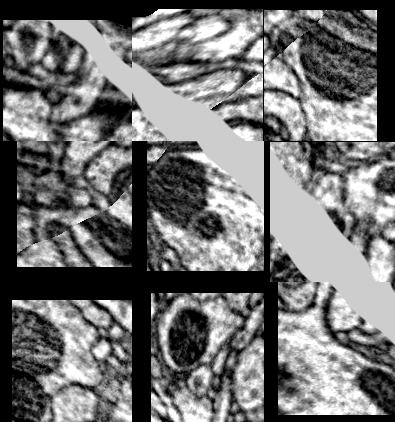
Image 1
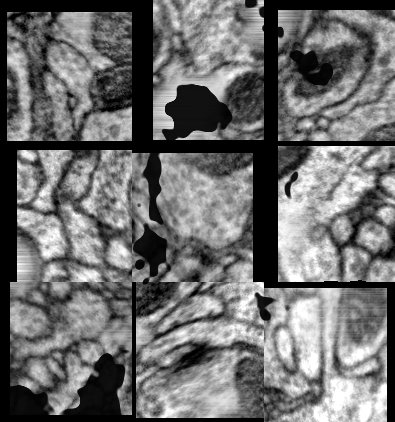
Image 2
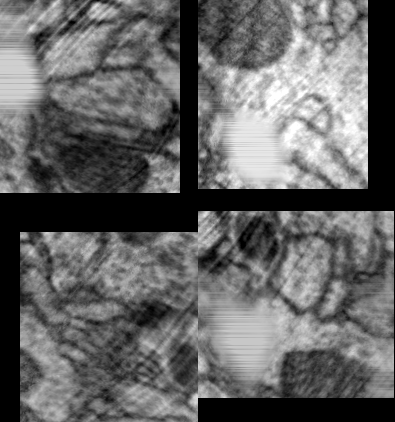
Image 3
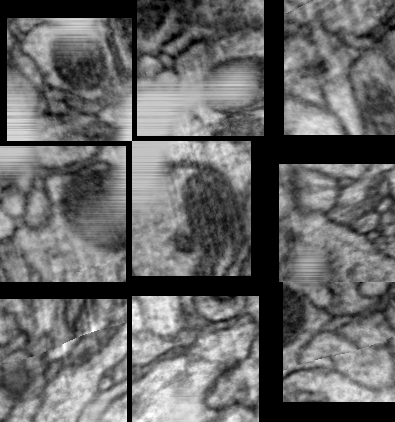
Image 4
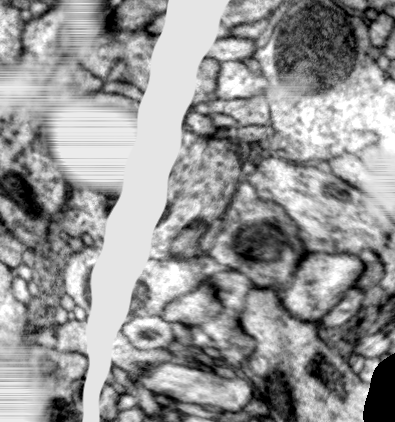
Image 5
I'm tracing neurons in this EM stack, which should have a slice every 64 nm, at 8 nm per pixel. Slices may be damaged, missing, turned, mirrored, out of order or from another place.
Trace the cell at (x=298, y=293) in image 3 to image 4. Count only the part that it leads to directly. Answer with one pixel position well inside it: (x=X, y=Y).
(x=315, y=130)

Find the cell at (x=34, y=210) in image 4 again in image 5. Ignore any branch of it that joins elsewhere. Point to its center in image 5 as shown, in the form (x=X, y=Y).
(x=379, y=30)

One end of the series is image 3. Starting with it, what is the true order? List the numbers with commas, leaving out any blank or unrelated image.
3, 5, 1, 2, 4

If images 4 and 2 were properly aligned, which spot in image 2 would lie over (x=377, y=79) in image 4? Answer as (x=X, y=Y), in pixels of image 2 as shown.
(x=240, y=280)

